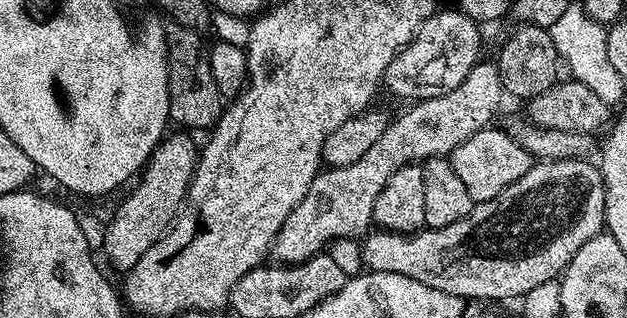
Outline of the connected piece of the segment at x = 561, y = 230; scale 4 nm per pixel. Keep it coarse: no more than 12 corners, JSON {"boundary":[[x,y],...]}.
{"boundary":[[538,161],[452,225],[374,229],[369,270],[521,300],[603,230],[606,184]]}

